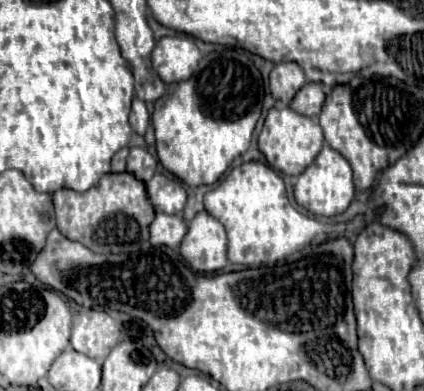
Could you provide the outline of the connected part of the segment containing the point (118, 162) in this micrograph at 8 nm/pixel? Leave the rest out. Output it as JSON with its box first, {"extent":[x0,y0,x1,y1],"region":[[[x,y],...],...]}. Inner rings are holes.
{"extent":[111,148,129,172],"region":[[[121,148],[113,160],[111,160],[111,172],[125,172],[125,158],[129,154],[129,148]]]}

